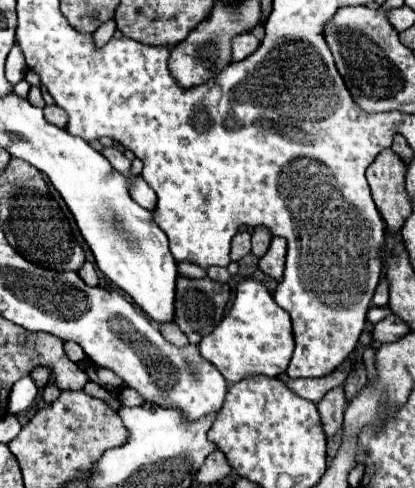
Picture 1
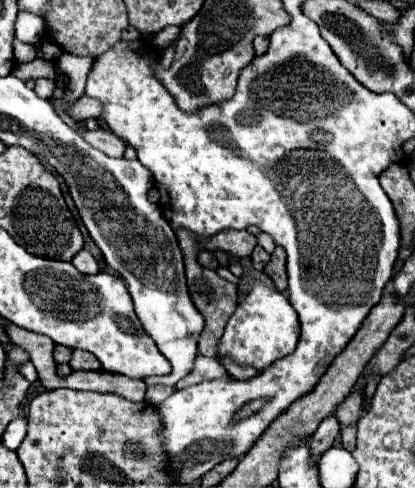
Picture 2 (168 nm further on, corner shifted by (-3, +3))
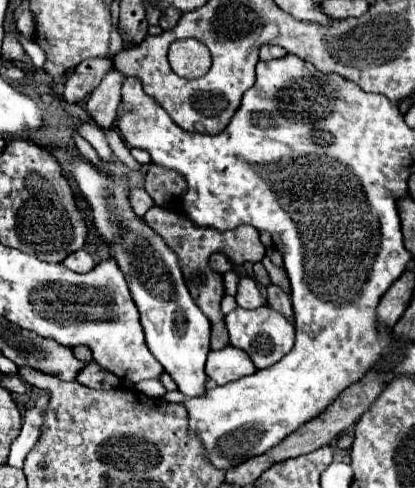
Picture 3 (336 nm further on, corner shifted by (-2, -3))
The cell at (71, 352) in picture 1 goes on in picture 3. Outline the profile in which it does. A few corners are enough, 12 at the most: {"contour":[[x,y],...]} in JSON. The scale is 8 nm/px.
{"contour":[[88,362],[76,380],[94,390],[122,386],[116,374]]}

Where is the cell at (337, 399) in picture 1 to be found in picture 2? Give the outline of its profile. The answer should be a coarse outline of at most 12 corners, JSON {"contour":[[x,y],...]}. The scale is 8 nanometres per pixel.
{"contour":[[333,414],[321,420],[311,452],[321,456],[333,446],[341,424]]}

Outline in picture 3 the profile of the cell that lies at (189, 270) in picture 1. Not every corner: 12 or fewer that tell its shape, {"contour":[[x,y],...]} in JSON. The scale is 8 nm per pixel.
{"contour":[[216,252],[210,256],[210,268],[224,274],[232,270],[224,254]]}

